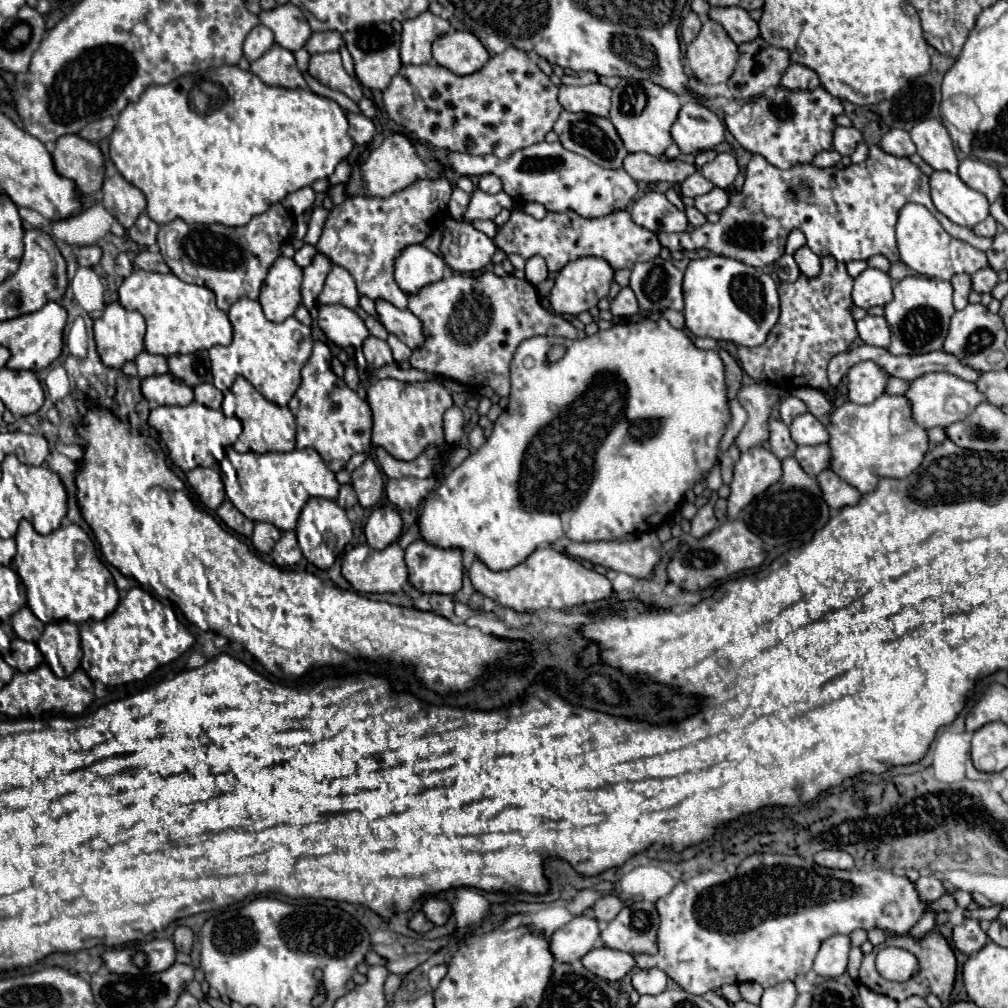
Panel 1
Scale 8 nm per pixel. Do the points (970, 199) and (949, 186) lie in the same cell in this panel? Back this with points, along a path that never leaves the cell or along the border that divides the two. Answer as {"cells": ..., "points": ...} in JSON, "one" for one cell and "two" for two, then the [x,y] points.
{"cells":"one","points":[[960,195]]}

